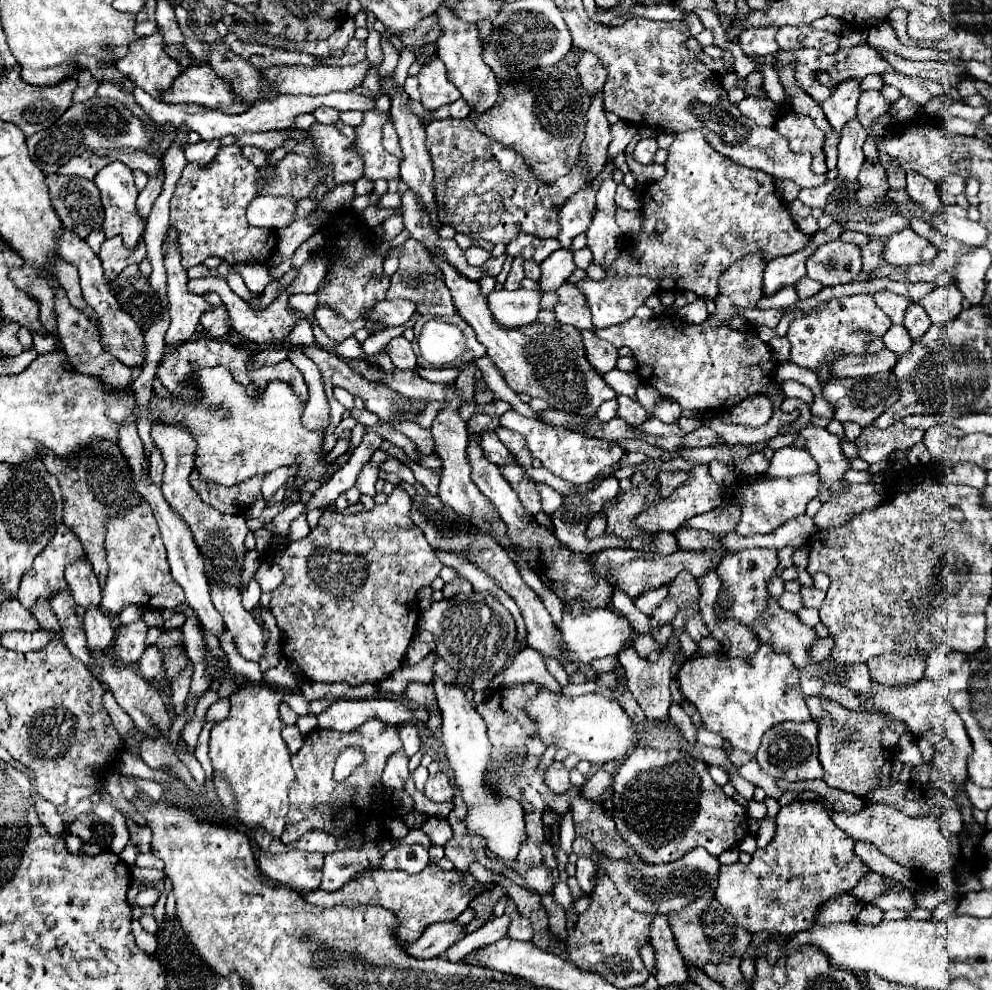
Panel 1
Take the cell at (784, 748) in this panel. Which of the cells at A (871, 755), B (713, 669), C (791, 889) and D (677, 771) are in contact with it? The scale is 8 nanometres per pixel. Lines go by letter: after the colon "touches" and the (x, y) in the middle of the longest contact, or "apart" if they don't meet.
A: touches (818, 749)
B: touches (775, 725)
C: apart
D: apart

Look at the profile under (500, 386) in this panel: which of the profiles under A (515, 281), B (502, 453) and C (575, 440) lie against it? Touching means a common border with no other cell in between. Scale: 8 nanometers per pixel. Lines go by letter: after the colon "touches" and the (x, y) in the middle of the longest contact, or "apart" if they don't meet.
A: apart
B: apart
C: touches (523, 415)

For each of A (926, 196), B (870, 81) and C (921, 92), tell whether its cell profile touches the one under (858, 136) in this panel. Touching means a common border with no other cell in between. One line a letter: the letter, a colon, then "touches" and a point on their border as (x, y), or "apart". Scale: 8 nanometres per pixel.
A: apart
B: apart
C: apart

